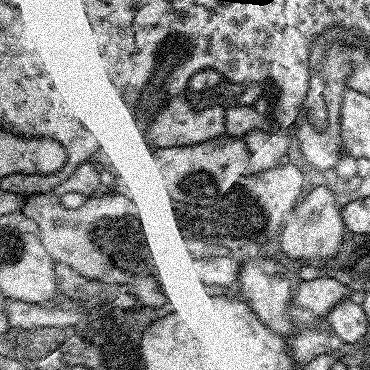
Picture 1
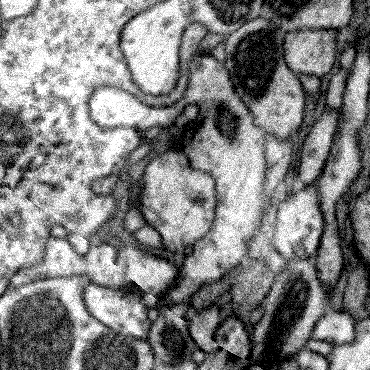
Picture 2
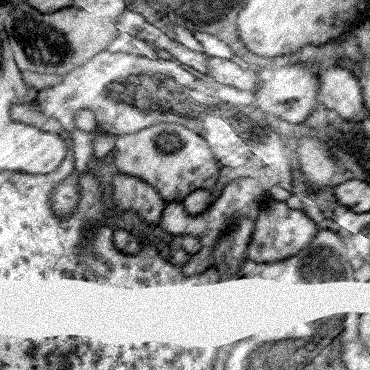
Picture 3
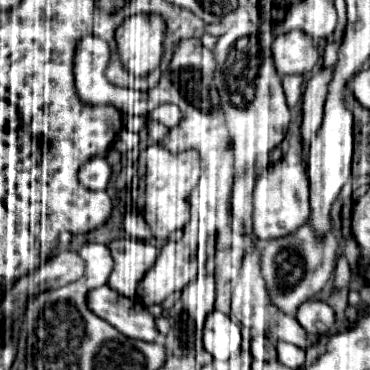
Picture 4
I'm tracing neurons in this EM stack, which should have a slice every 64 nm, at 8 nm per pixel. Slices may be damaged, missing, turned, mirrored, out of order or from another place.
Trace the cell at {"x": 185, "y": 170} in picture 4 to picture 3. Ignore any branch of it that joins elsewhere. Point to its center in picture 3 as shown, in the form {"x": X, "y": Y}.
{"x": 176, "y": 159}

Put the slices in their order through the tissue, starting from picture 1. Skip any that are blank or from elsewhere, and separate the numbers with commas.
1, 3, 2, 4

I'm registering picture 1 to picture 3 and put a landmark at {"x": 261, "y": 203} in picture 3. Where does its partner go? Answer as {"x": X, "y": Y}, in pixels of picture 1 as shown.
{"x": 337, "y": 142}

